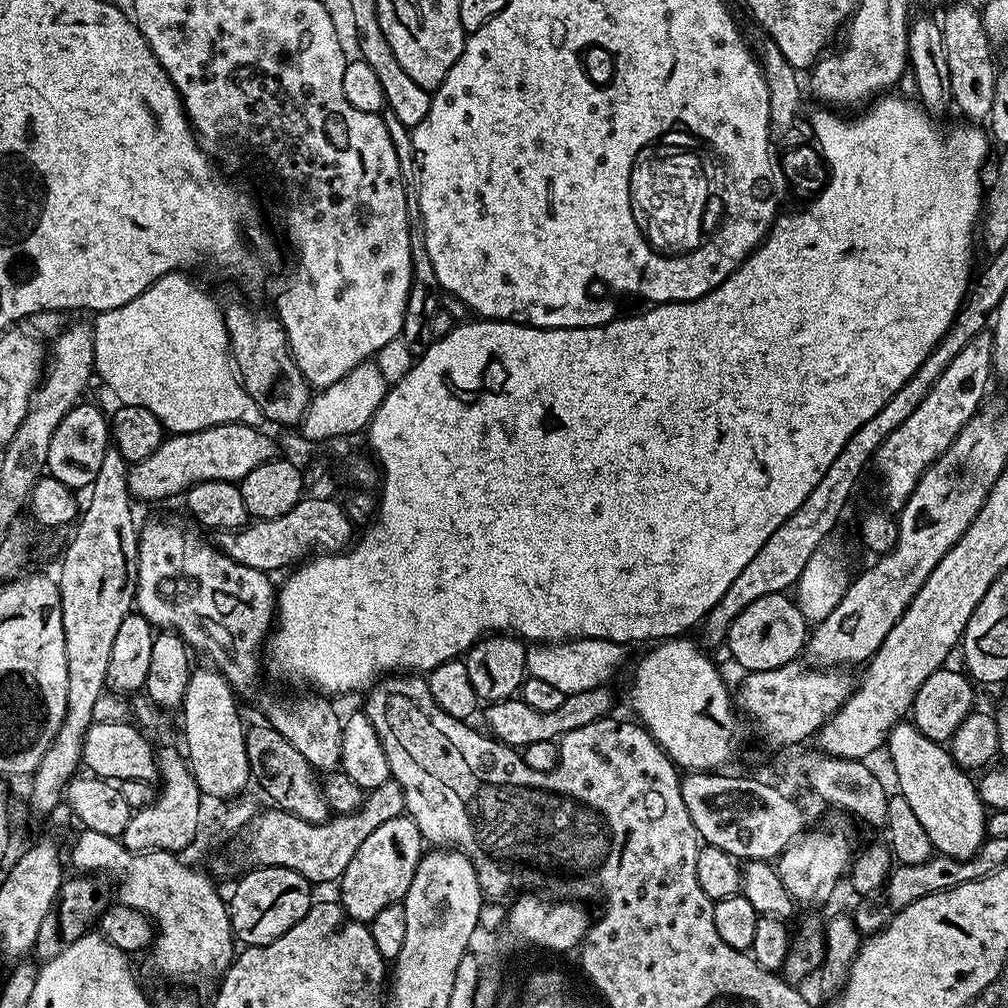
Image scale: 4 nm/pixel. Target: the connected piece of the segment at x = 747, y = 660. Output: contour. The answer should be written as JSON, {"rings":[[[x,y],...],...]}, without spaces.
{"rings":[[[775,592],[758,598],[758,602],[750,602],[734,618],[728,631],[726,648],[732,651],[732,656],[744,667],[745,673],[758,670],[774,670],[783,664],[793,663],[796,656],[805,651],[806,641],[810,635],[810,624],[799,612],[799,606],[791,595]]]}

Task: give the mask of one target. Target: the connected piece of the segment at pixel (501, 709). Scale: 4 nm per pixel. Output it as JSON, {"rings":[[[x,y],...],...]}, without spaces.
{"rings":[[[601,686],[591,688],[585,692],[573,692],[565,695],[562,706],[558,710],[534,710],[534,706],[526,706],[526,702],[519,698],[510,700],[497,700],[489,703],[484,712],[484,720],[489,724],[491,735],[501,744],[507,744],[510,748],[523,750],[534,742],[546,742],[547,740],[559,741],[561,736],[570,730],[578,730],[578,726],[586,726],[595,720],[603,720],[609,715],[612,708],[611,687]]]}

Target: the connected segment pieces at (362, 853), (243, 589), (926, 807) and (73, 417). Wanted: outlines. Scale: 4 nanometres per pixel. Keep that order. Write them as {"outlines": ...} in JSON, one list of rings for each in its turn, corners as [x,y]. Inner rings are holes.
{"outlines":[[[[405,814],[390,818],[390,822],[382,822],[382,826],[378,826],[378,830],[374,830],[374,834],[370,834],[362,846],[358,846],[358,854],[350,858],[350,866],[346,866],[340,875],[339,903],[355,920],[370,922],[378,910],[386,910],[386,906],[403,901],[425,852],[426,841],[411,816]]],[[[152,520],[148,525],[139,529],[139,544],[137,546],[137,582],[135,611],[150,621],[150,623],[160,630],[171,630],[176,632],[182,639],[187,642],[189,649],[205,652],[209,656],[211,663],[216,671],[221,672],[228,679],[228,684],[237,693],[252,692],[256,688],[256,675],[260,672],[260,656],[262,660],[262,649],[265,647],[266,641],[269,639],[270,633],[274,627],[274,617],[276,614],[276,597],[277,589],[272,588],[273,577],[266,572],[259,572],[253,568],[242,566],[238,562],[234,562],[234,558],[230,558],[225,552],[220,551],[211,539],[203,540],[199,536],[201,533],[195,527],[183,528],[180,524],[171,524],[168,520]]],[[[901,722],[893,726],[892,733],[888,735],[887,752],[892,759],[892,768],[896,771],[899,795],[904,796],[906,802],[910,802],[914,815],[920,819],[926,835],[930,837],[933,849],[939,855],[950,858],[970,858],[970,854],[974,854],[978,846],[984,844],[987,833],[986,805],[980,801],[977,781],[971,780],[973,777],[952,760],[951,751],[941,741],[926,738],[911,722]]],[[[80,402],[72,408],[64,418],[58,423],[54,430],[53,446],[49,450],[48,462],[46,467],[47,475],[54,477],[58,482],[62,482],[67,488],[73,490],[88,490],[95,481],[95,475],[98,474],[99,467],[102,465],[102,458],[105,450],[110,445],[110,420],[96,404],[86,404]]]]}

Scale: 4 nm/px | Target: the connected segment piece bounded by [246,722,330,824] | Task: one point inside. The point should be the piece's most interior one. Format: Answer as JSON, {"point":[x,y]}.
{"point":[294,786]}

